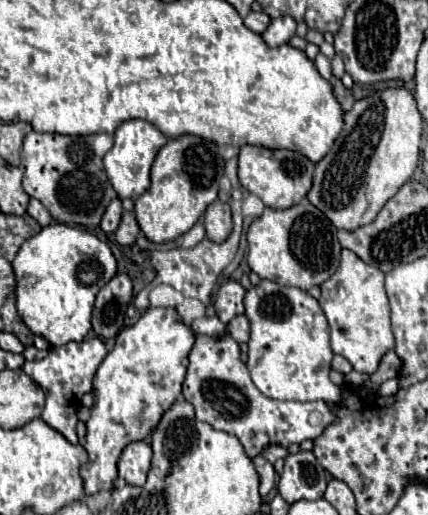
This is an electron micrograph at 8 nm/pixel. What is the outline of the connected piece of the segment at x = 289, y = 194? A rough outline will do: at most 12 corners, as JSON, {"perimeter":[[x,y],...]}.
{"perimeter":[[244,145],[238,179],[266,207],[288,209],[312,185],[314,163]]}

